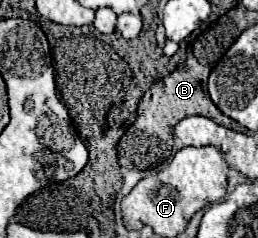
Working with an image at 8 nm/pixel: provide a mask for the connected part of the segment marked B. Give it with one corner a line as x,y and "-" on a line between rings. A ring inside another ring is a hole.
192,53
188,55
186,63
176,67
170,75
158,79
142,97
138,105
138,115
136,121
126,129
118,143
118,161
126,169
154,169
166,163
172,157
172,129
174,125
188,117
188,115
202,115
210,117
212,121
232,127
232,119
222,115
222,111
212,103
206,83
208,83
210,67
206,63
200,63
-
156,137
156,139
152,139

